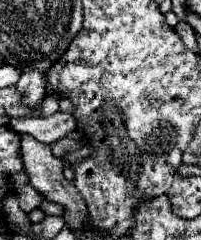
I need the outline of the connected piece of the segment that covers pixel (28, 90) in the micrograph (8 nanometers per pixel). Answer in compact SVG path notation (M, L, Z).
M26 71L18 81L18 91L24 95L24 103L36 107L46 97L46 81L44 73Z

